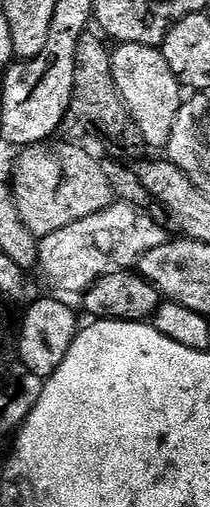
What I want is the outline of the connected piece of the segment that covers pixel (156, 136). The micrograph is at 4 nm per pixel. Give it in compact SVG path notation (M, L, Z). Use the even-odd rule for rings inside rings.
M117 44L113 48L110 60L116 89L132 121L140 129L143 144L147 148L165 148L167 141L172 137L172 125L176 125L176 113L180 113L184 102L184 88L178 82L176 73L168 69L168 61L164 61L161 50L148 45Z

